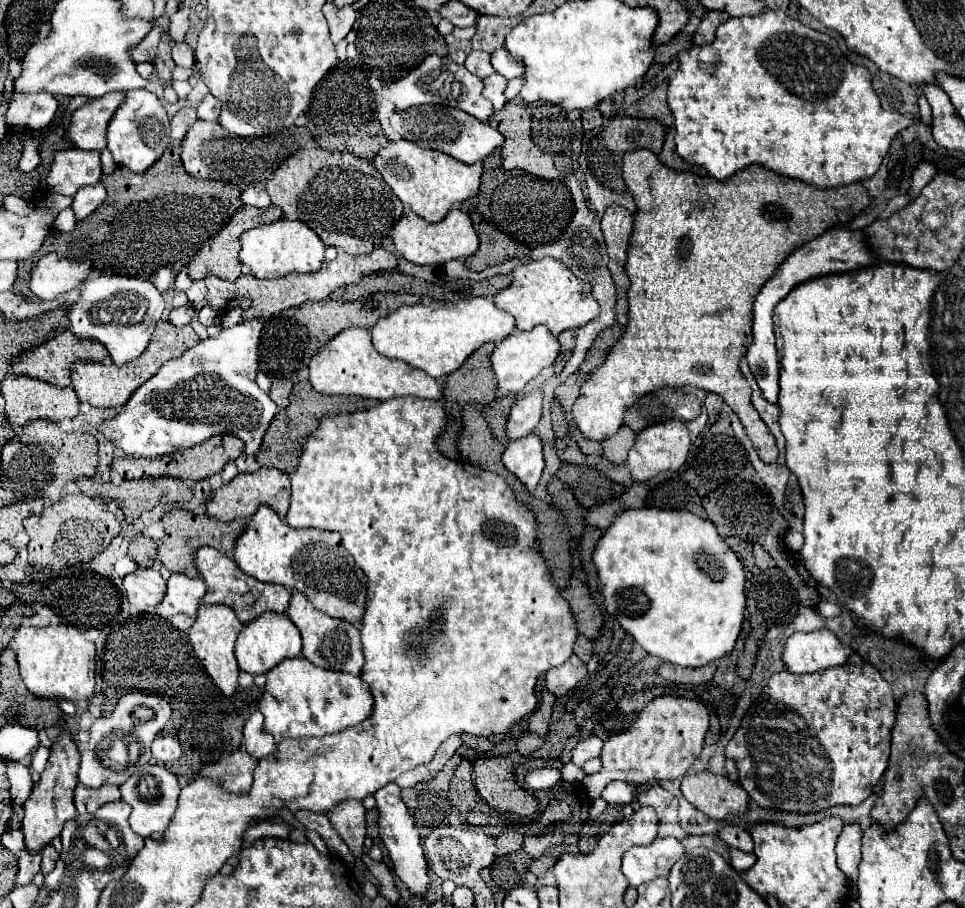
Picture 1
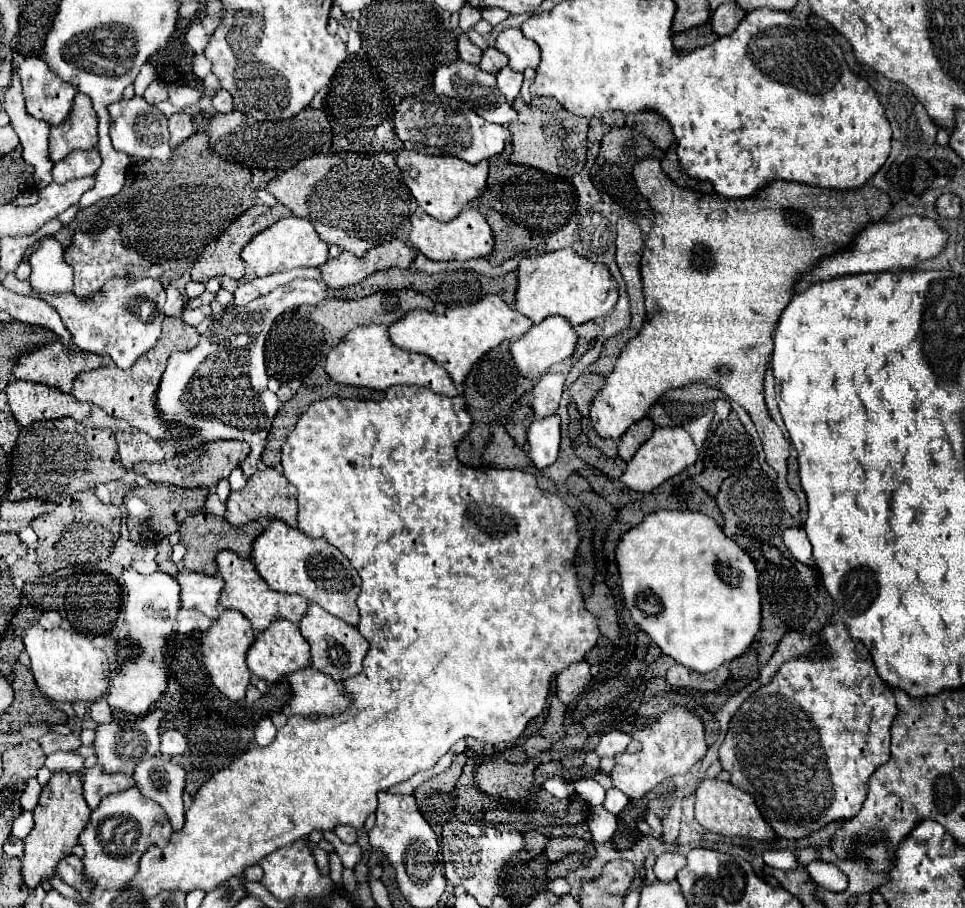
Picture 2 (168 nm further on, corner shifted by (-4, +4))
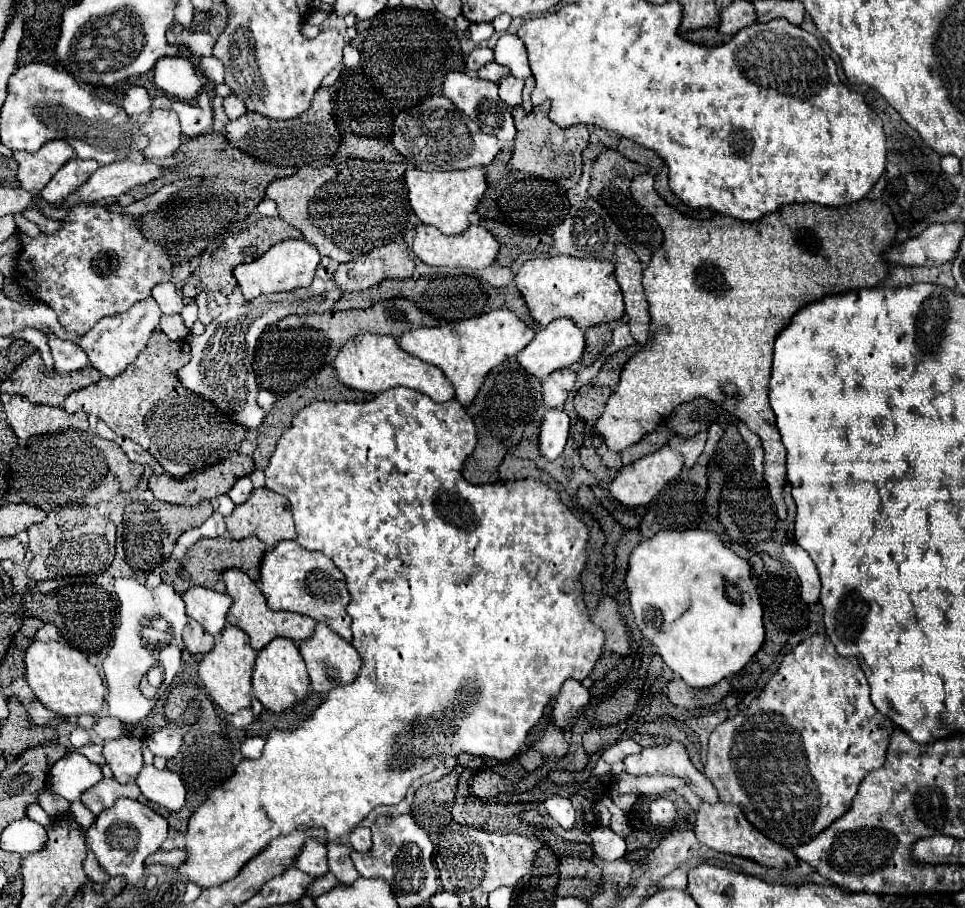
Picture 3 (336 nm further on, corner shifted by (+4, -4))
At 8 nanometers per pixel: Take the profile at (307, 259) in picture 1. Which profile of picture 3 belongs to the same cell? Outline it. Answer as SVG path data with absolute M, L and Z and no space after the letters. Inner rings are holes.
M287 239L277 245L273 245L261 259L253 263L243 263L233 269L233 275L241 287L241 293L247 301L269 295L269 293L283 293L283 291L295 291L299 287L309 287L315 269L319 265L319 251L313 245L307 245L303 239Z

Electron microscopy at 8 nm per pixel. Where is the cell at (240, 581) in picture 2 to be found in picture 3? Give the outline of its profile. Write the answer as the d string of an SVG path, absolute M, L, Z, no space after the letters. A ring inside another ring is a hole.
M227 571L227 575L223 575L223 581L227 585L227 593L233 597L233 605L231 605L231 611L229 611L227 619L229 619L231 625L237 625L239 629L243 629L251 637L251 645L253 645L255 651L265 649L275 637L287 637L291 641L301 643L301 641L307 641L313 635L313 631L317 627L315 619L299 615L299 613L269 609L261 589L247 575L243 575L243 571Z

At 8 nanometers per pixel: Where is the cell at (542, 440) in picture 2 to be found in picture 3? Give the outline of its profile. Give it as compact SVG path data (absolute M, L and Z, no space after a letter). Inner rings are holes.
M547 409L545 419L541 423L541 435L539 435L539 451L545 459L553 461L561 455L567 435L569 435L569 415L563 409Z

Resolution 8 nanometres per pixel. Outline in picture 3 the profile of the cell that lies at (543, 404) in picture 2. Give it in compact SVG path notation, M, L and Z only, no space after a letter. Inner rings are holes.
M569 367L551 373L543 381L543 401L547 407L563 407L577 381L577 373Z

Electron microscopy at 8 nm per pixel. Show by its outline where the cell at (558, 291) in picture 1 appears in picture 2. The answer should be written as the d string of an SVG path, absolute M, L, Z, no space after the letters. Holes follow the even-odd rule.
M571 249L525 257L519 263L517 277L519 287L515 293L515 309L533 323L541 323L551 315L561 315L575 327L609 315L617 303L617 281L609 273L607 265L587 261Z

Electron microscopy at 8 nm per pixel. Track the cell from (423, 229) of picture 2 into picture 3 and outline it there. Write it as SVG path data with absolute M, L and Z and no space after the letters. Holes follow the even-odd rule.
M421 225L417 227L415 243L413 243L413 253L425 261L427 265L445 265L445 267L469 267L469 269L485 269L495 263L495 257L499 253L499 243L497 239L481 225L471 225L465 233L447 237L439 229Z

